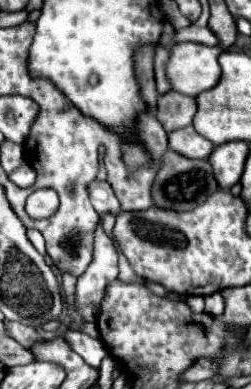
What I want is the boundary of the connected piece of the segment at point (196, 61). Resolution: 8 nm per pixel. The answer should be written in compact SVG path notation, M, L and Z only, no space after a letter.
M179 42L171 48L171 58L167 62L167 78L173 84L173 90L199 96L201 92L213 88L219 82L219 54L223 50L209 48L195 42Z

